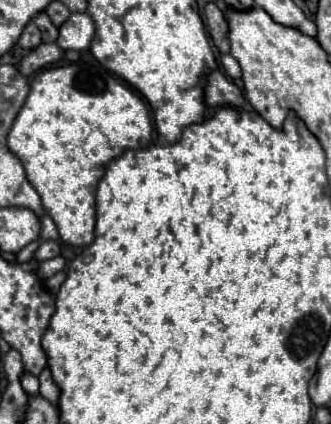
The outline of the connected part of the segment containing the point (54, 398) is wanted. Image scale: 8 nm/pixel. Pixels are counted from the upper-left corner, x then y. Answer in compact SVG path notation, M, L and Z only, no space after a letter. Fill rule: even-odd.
M44 369L38 379L40 379L40 395L48 399L54 407L58 407L58 385L54 385L50 377L50 369Z

